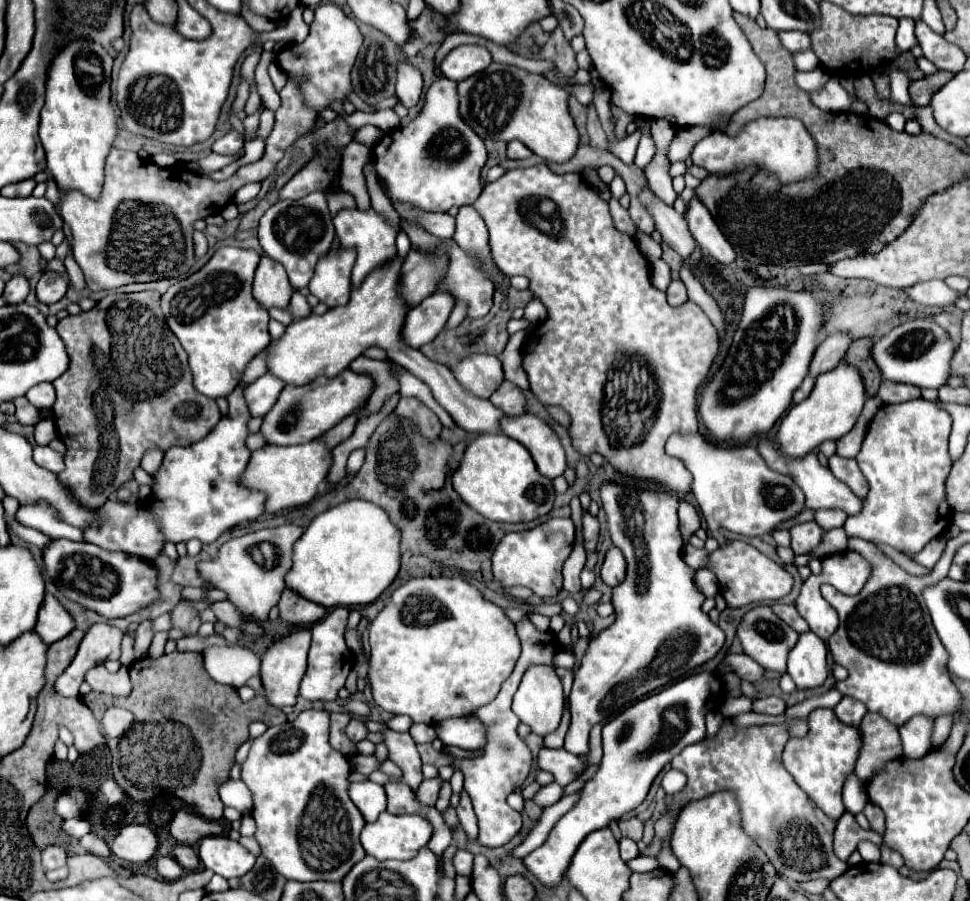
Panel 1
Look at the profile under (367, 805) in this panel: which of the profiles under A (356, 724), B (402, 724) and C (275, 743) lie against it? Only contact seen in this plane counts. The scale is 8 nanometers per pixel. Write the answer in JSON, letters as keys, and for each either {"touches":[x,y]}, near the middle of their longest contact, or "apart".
{"A":"apart","B":"apart","C":{"touches":[355,804]}}

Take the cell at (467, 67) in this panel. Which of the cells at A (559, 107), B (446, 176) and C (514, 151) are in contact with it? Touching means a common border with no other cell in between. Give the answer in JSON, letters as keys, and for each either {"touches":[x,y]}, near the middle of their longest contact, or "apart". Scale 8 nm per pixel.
{"A":{"touches":[475,72]},"B":{"touches":[449,78]},"C":"apart"}

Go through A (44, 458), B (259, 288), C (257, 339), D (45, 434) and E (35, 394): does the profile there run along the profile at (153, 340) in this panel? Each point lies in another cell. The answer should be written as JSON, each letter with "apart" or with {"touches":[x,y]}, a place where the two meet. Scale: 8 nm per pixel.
{"A":{"touches":[64,465]},"B":"apart","C":{"touches":[184,350]},"D":{"touches":[55,426]},"E":{"touches":[55,394]}}

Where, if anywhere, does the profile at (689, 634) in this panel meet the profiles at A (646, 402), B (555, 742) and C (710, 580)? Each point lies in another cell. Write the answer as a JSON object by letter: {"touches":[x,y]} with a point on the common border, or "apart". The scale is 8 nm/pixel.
{"A":{"touches":[669,492]},"B":{"touches":[569,724]},"C":{"touches":[696,585]}}

